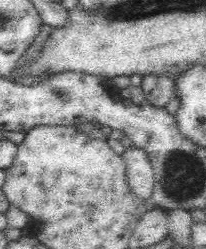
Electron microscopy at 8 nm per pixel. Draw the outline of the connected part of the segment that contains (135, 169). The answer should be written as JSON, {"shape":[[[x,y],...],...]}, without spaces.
{"shape":[[[129,147],[122,154],[126,164],[126,181],[133,195],[147,200],[151,198],[154,187],[154,172],[146,152]]]}

